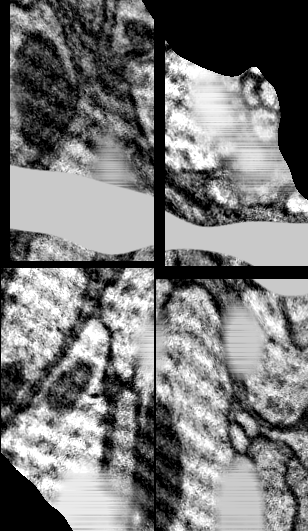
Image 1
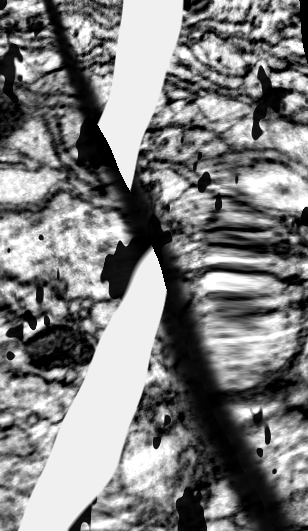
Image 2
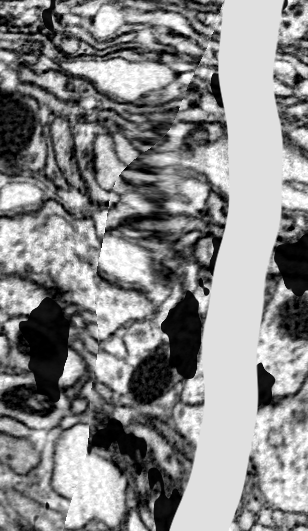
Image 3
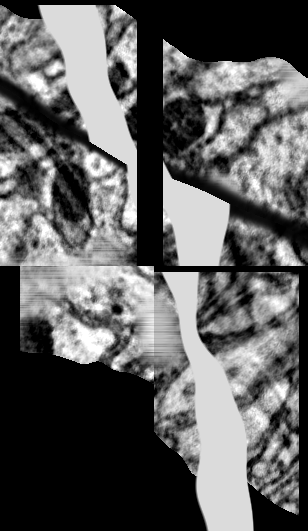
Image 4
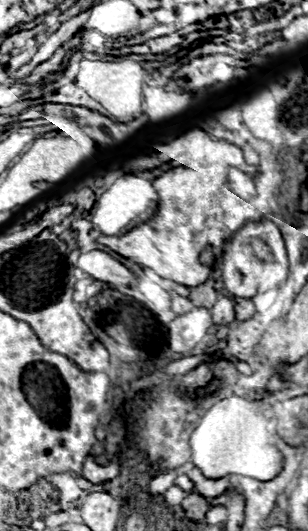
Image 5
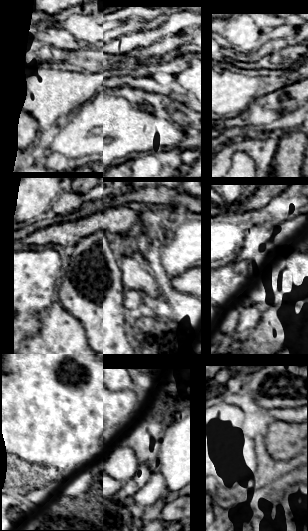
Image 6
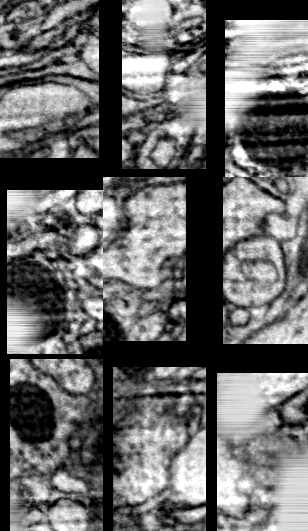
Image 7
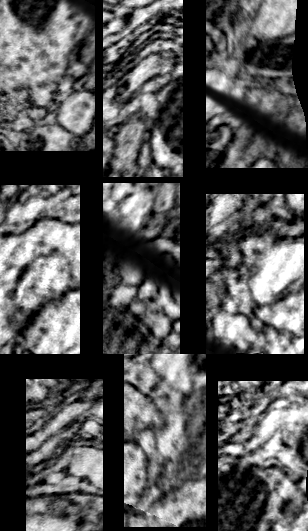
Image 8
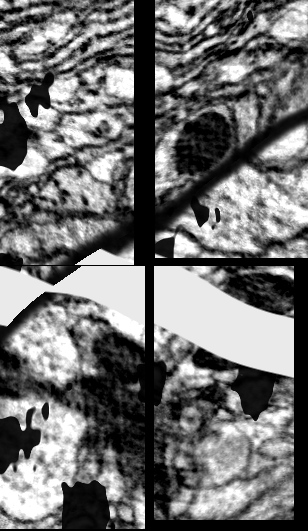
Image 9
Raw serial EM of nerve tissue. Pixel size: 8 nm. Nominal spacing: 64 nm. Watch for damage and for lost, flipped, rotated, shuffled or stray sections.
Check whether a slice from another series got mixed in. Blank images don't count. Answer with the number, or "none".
1

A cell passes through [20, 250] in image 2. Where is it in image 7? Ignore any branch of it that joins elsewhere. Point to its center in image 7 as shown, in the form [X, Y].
[165, 220]

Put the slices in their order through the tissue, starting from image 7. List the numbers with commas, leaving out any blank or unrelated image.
7, 5, 8, 6, 3, 4, 2, 9

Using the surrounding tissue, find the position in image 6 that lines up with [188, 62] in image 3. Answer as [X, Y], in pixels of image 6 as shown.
[166, 63]

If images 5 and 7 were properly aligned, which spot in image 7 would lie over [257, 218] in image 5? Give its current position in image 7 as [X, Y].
[265, 239]

